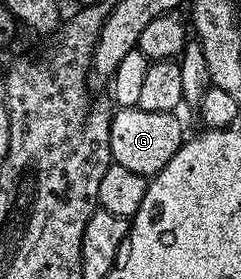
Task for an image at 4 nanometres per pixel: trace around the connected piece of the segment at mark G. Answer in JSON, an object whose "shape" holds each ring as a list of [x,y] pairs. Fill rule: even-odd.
{"shape":[[[134,106],[117,108],[114,113],[113,121],[109,124],[109,152],[113,155],[112,159],[146,178],[152,178],[157,175],[159,170],[163,170],[163,166],[167,166],[167,162],[171,162],[171,158],[175,158],[175,154],[187,139],[187,131],[185,132],[184,126],[181,125],[181,120],[177,117],[179,115],[176,111],[152,113]]]}

